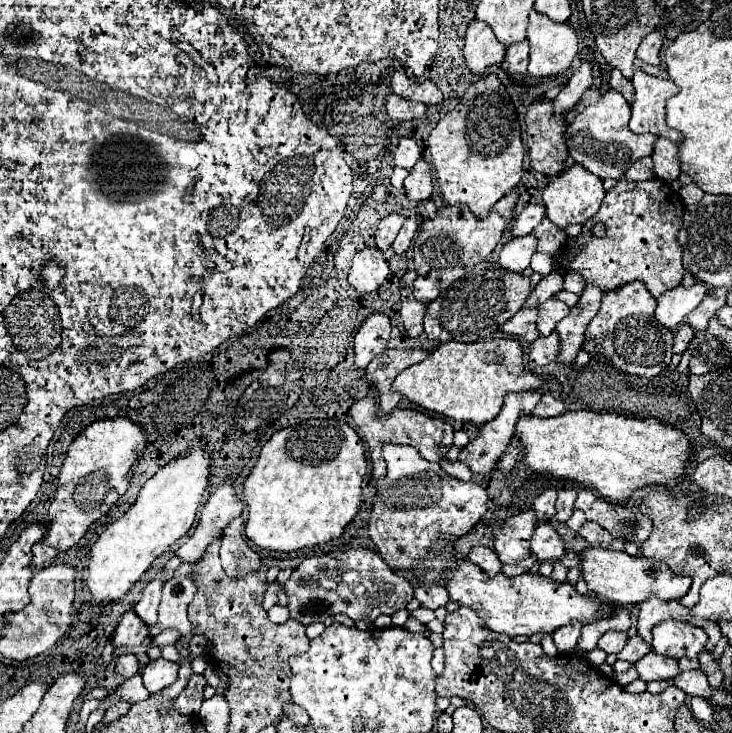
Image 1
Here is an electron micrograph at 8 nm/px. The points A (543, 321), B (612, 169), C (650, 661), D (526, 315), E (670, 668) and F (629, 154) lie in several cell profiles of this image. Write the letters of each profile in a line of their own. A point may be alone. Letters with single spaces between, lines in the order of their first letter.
A
B F
C E
D

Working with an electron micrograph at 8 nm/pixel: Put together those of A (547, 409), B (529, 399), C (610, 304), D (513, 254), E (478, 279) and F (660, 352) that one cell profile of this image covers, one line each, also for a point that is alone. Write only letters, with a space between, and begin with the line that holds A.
A
B
C F
D
E

